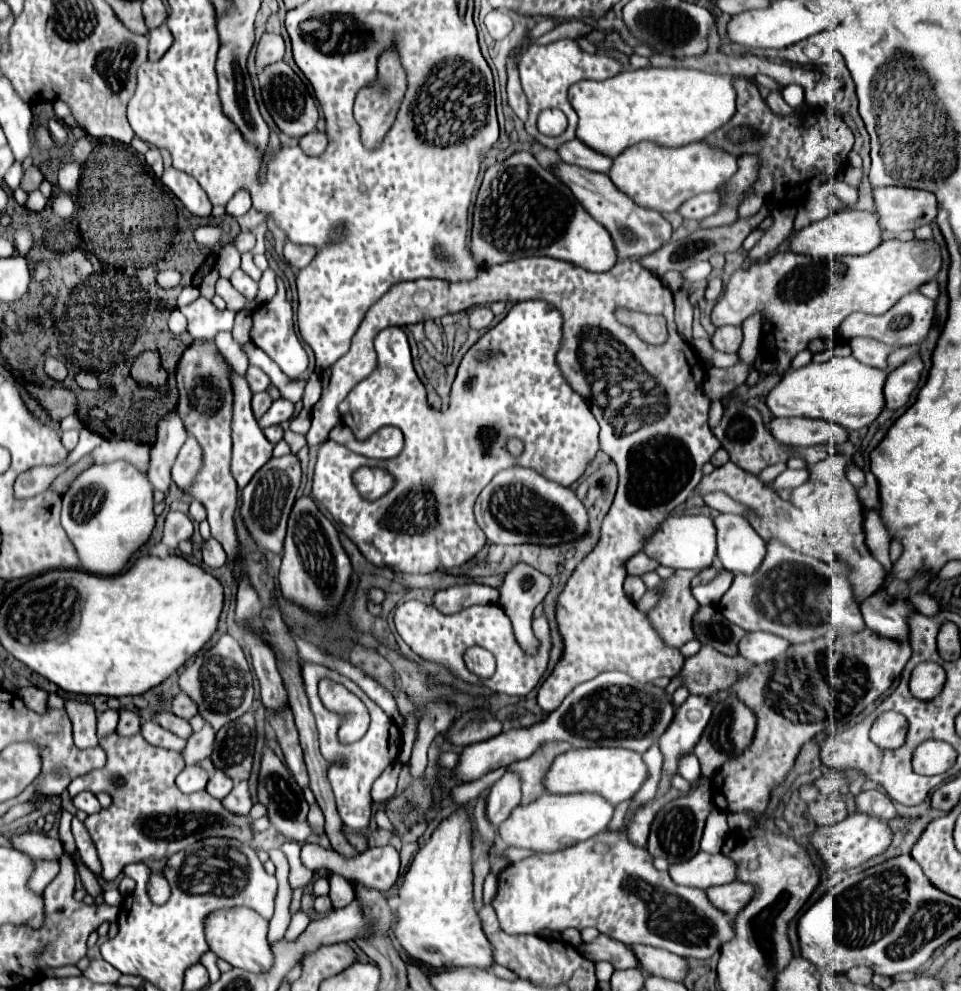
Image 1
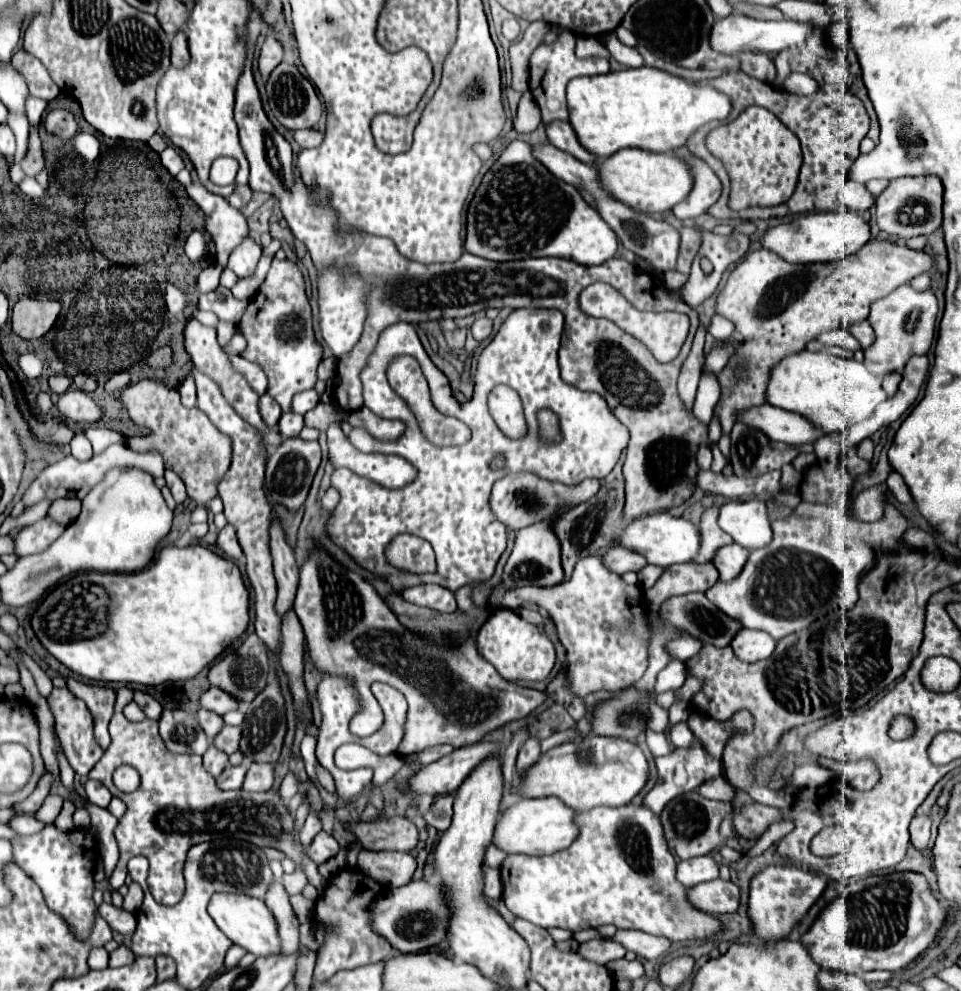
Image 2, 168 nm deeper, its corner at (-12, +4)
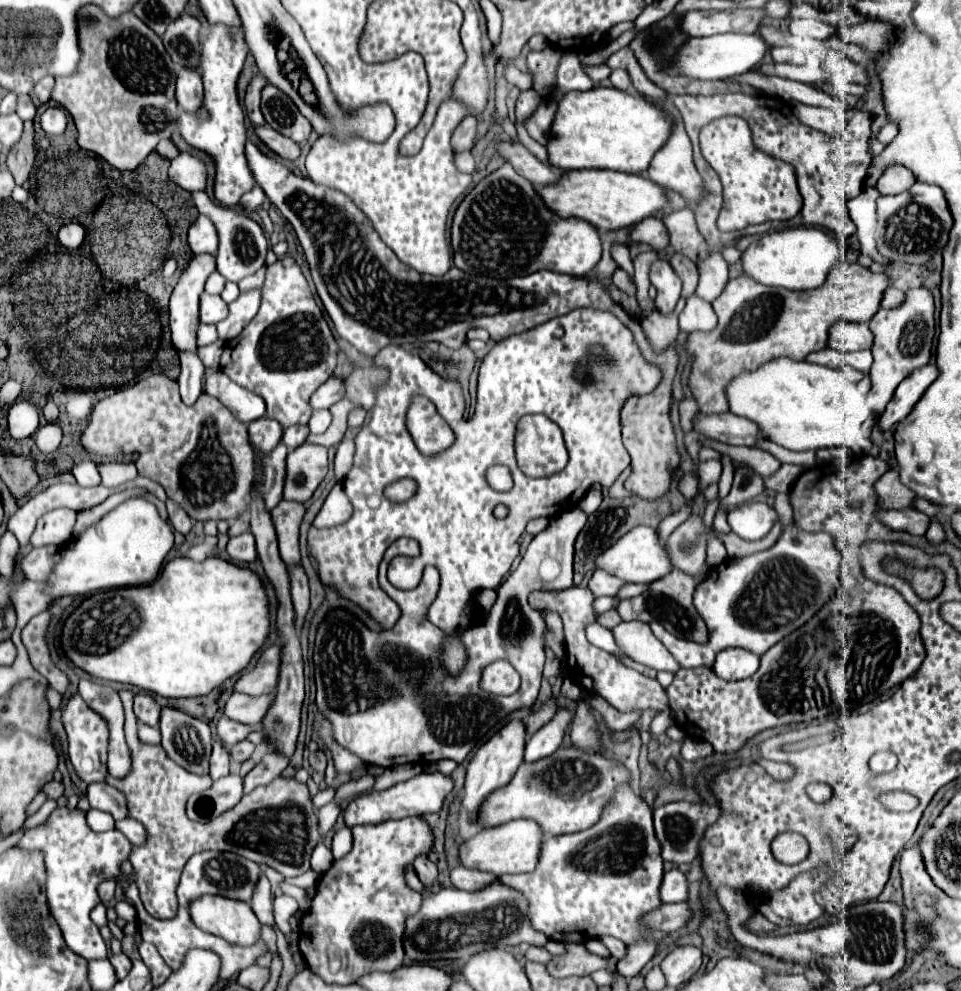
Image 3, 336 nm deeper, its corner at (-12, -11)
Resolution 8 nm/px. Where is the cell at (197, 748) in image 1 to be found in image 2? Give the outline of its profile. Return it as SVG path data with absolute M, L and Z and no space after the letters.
M222 727L222 731L214 737L214 747L224 751L226 755L232 755L238 751L238 741L240 741L240 729L238 727Z

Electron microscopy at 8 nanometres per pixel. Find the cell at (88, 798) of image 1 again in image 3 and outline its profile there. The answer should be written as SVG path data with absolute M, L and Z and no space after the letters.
M92 782L88 784L88 800L92 808L110 812L114 820L128 818L128 806L126 806L126 796L110 786L108 782Z

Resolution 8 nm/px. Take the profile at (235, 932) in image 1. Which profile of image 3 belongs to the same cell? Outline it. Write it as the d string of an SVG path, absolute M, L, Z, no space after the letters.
M204 894L190 904L192 922L210 934L222 936L232 944L248 946L260 938L260 922L248 902Z

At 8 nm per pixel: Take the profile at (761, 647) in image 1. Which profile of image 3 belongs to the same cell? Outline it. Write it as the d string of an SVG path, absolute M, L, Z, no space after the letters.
M728 648L718 652L712 672L722 680L744 680L750 678L760 666L760 658L748 650Z

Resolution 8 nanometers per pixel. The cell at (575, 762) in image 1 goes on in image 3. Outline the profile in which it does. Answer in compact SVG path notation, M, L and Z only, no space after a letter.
M558 748L548 758L522 762L510 784L488 794L480 806L478 824L482 828L492 828L510 820L526 818L534 820L542 834L548 836L580 832L600 818L604 804L608 804L608 796L612 796L612 788L628 780L630 772L612 758L574 748Z

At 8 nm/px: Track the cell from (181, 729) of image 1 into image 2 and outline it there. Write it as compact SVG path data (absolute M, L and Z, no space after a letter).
M200 709L200 711L196 713L196 717L198 717L200 727L202 727L204 733L208 735L208 739L216 737L216 733L222 729L222 717L220 717L220 715L214 715L214 713L208 713L206 709Z

